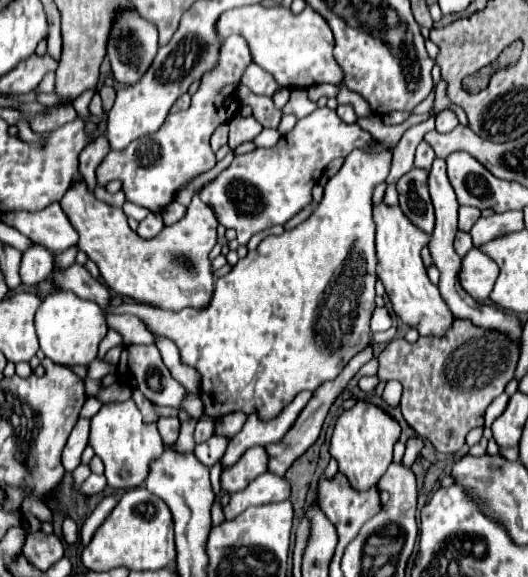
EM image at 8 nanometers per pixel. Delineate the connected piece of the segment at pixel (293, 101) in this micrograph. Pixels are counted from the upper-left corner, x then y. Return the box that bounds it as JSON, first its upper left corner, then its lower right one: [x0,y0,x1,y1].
[281,89,317,119]

